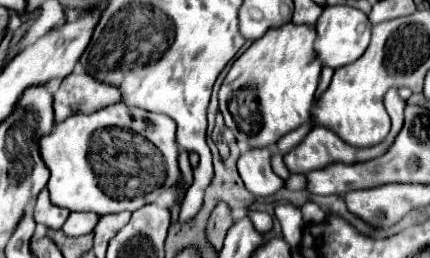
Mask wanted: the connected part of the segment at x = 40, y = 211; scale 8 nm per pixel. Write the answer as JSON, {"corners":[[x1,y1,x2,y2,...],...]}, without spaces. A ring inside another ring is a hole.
{"corners":[[48,189,40,191,38,195,38,203,34,207,34,219,36,223,42,223,50,229,58,229,64,225,64,221,68,219,70,211,64,209,64,207,56,207,52,201,50,201,50,195,48,195]]}

